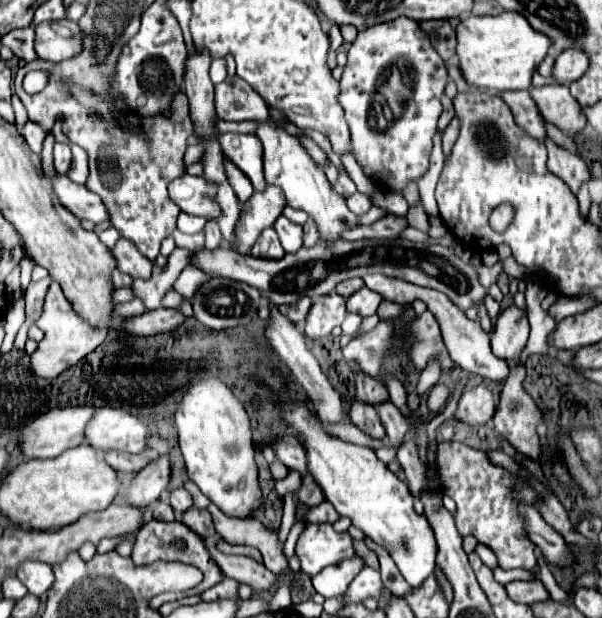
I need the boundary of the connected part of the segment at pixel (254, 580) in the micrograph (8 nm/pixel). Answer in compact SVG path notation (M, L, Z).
M217 547L207 549L211 553L211 559L217 563L217 567L223 571L225 577L237 579L239 583L247 583L255 591L265 591L275 583L275 575L255 559L245 555L229 555L219 551Z

